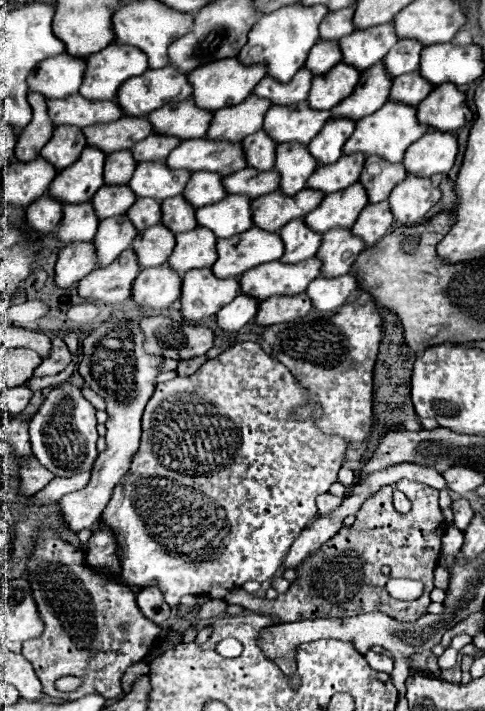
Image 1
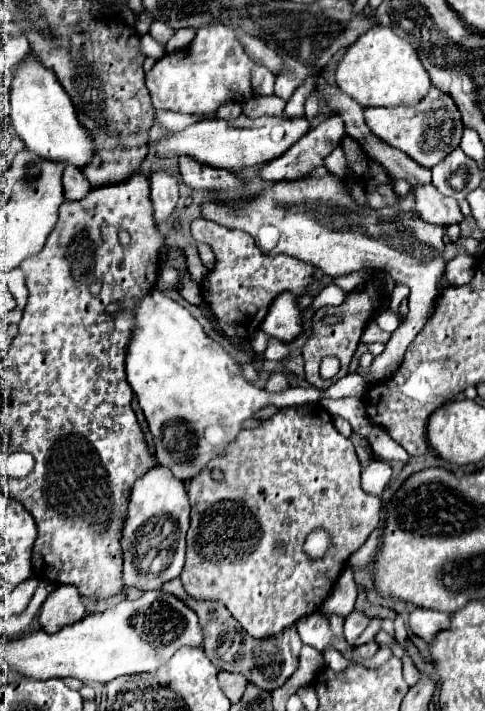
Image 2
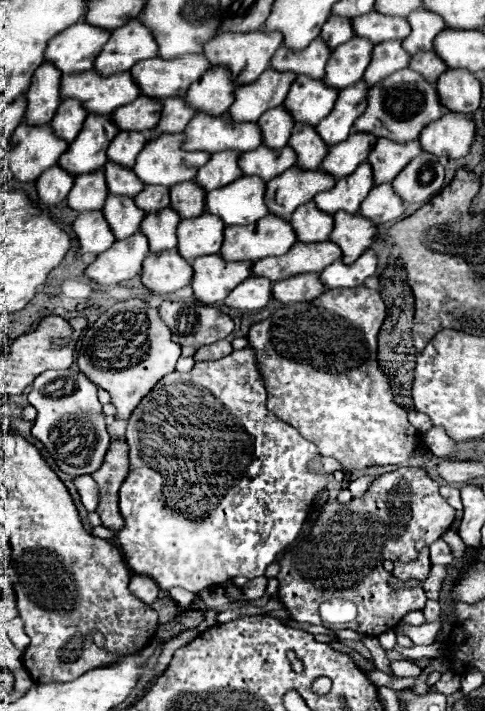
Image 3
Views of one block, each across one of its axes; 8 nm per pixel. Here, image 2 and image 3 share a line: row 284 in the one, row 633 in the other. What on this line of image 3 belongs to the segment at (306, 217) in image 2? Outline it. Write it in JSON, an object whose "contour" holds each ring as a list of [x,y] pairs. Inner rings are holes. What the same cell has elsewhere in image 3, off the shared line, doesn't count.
{"contour":[[[442,622],[422,624],[422,626],[400,624],[396,630],[402,630],[404,634],[408,634],[414,644],[434,644],[434,642],[436,642],[436,636],[438,636],[438,632],[440,632],[440,626],[442,626]]]}

